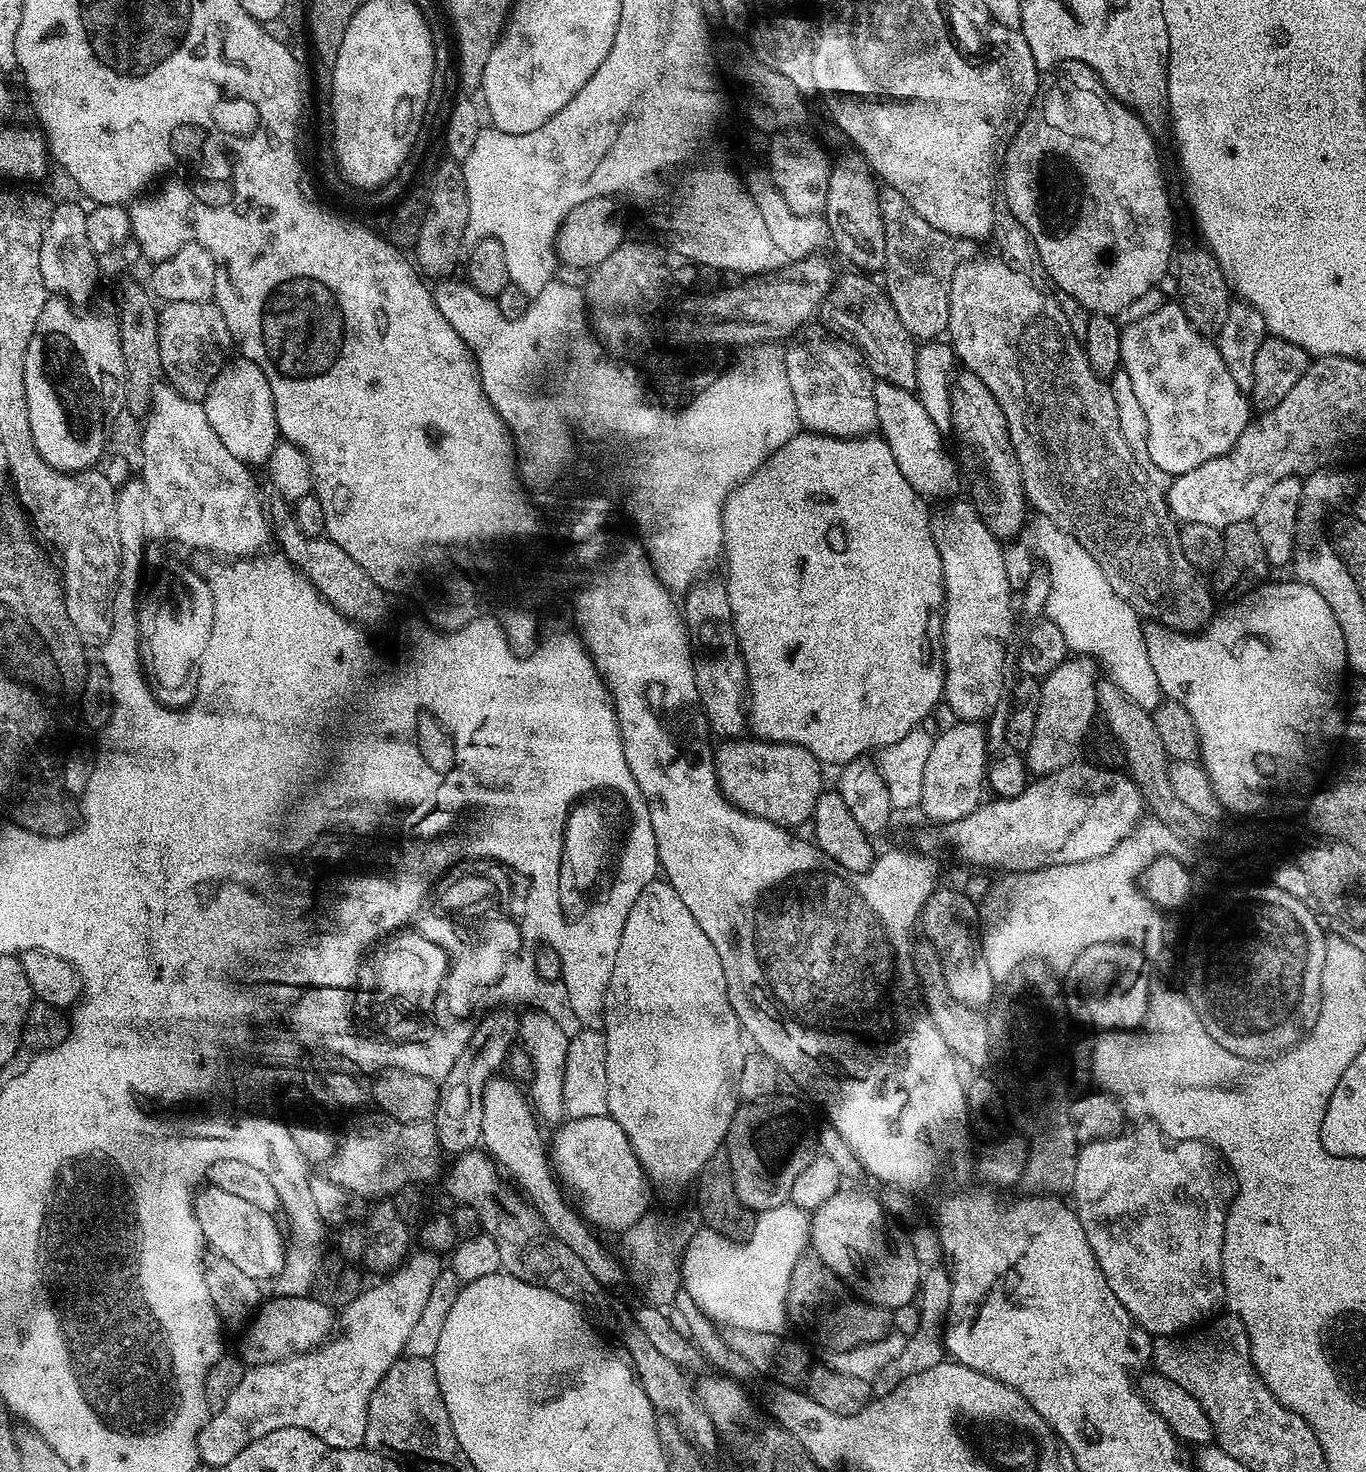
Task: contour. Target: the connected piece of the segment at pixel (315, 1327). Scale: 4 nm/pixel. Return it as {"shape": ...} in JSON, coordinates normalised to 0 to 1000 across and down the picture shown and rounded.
{"shape":[[[228,880],[202,880],[197,886],[191,885],[189,891],[184,895],[181,900],[182,906],[179,906],[174,918],[179,927],[200,927],[213,921],[220,921],[223,918],[231,918],[244,907],[243,901],[245,903],[247,899],[247,892],[236,885],[228,882]]]}

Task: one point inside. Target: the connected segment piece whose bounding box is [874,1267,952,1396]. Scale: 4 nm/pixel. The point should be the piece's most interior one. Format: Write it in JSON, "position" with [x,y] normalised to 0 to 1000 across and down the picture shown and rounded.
{"position":[677,915]}

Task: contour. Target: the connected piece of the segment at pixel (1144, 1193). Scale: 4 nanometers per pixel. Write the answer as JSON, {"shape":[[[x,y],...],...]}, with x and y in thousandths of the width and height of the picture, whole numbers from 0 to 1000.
{"shape":[[[835,765],[832,769],[828,768],[822,770],[807,774],[798,776],[790,781],[788,795],[784,812],[788,814],[786,823],[791,828],[792,836],[795,838],[795,844],[798,844],[798,849],[818,885],[825,890],[827,894],[841,908],[860,908],[867,904],[875,903],[881,900],[889,892],[889,889],[897,885],[896,869],[895,868],[895,844],[898,836],[898,827],[902,815],[905,813],[905,800],[899,789],[884,776],[884,774],[859,774],[852,771],[846,765]]]}

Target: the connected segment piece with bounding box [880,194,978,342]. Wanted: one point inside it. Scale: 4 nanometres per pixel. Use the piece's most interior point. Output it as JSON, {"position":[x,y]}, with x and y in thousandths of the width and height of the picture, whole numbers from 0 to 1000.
{"position":[674,177]}

